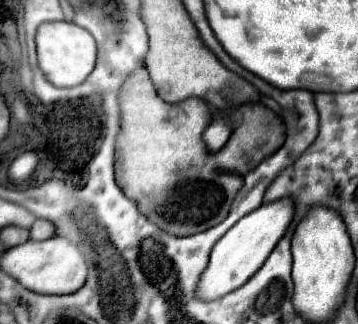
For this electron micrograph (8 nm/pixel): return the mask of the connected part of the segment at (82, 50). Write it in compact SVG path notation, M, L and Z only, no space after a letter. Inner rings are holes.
M55 21L55 23L43 23L37 29L39 67L55 87L77 87L77 85L81 85L95 67L95 55L97 55L97 49L95 49L93 35L75 23Z

